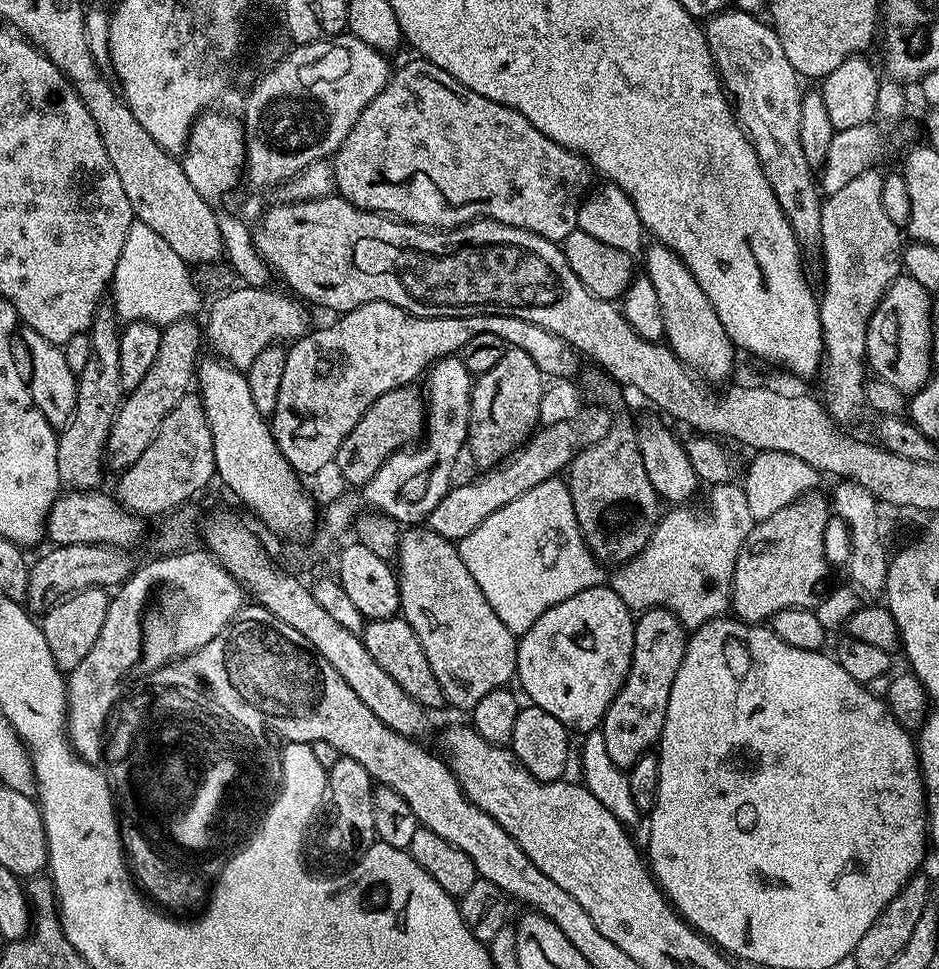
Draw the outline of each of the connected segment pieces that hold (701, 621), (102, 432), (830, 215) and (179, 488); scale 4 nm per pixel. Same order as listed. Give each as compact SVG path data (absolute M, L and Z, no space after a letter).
M736 482L715 484L709 491L710 504L706 513L692 512L687 508L676 508L672 510L674 512L665 511L656 523L647 546L633 560L619 565L613 571L616 572L613 576L611 573L610 587L633 613L639 614L650 608L667 608L669 612L675 613L687 631L693 632L729 611L737 554L752 533L756 521L749 509L743 485L736 485Z
M108 302L101 303L92 319L90 335L92 349L86 366L78 374L76 389L78 398L70 422L59 429L58 474L63 487L73 491L91 491L97 489L100 479L106 473L104 447L110 434L110 426L116 421L116 411L120 408L122 389L118 370L118 346L120 345L121 323L116 310Z
M867 168L862 174L858 174L854 178L850 178L850 182L846 182L846 186L842 186L842 190L831 193L822 203L822 234L820 235L819 251L824 252L824 296L819 297L820 321L822 322L822 334L824 335L824 359L822 361L822 377L824 381L820 384L819 399L822 401L824 409L827 410L833 423L839 426L849 426L860 416L860 411L865 411L864 403L864 386L866 383L866 365L868 362L868 351L866 350L866 334L868 333L868 323L874 313L876 307L880 305L880 300L886 294L886 290L892 283L902 274L904 267L904 250L906 247L905 237L902 235L901 225L890 222L890 217L886 215L886 210L882 207L882 182L885 173L876 168Z
M189 394L182 398L182 402L178 402L178 406L174 406L174 410L170 410L170 414L166 414L166 418L162 418L162 426L158 426L158 434L154 434L154 442L150 442L150 446L146 446L146 450L142 450L142 458L138 458L138 462L134 462L130 467L119 473L118 480L120 485L117 486L115 495L121 504L130 512L136 513L141 518L149 518L148 516L160 516L163 512L168 512L171 508L176 508L179 504L184 504L191 498L195 492L200 492L207 486L216 476L216 463L214 462L214 438L210 434L210 422L206 418L206 410L204 404L200 401L199 395Z

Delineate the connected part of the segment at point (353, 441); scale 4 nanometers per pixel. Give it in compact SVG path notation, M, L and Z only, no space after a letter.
M416 386L395 388L382 398L378 398L362 414L358 426L346 434L342 446L338 450L334 461L334 468L340 471L340 476L348 484L363 486L370 478L374 478L376 471L384 465L387 456L393 456L399 449L411 445L416 431L423 429L426 424L426 400Z

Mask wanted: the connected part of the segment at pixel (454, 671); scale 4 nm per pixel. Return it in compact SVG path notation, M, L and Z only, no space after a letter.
M408 526L400 533L400 539L394 553L394 571L400 581L400 611L404 621L418 634L426 662L442 686L442 694L449 705L470 710L490 690L508 688L516 674L517 633L506 630L502 618L494 614L486 594L478 590L478 582L466 570L462 562L460 549L455 543L442 538L427 526Z

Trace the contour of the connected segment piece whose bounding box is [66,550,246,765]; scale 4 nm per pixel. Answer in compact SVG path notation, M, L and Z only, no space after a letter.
M188 551L164 554L156 558L160 560L152 560L141 568L139 565L132 575L115 589L114 595L108 601L106 622L102 622L102 631L98 633L94 646L90 646L90 654L86 654L86 658L82 658L82 662L78 662L78 666L74 666L74 670L67 673L68 740L77 756L82 757L87 764L101 763L102 753L106 748L106 725L121 699L120 687L123 686L124 679L131 674L132 667L139 662L143 652L144 664L148 668L156 668L163 660L172 660L176 655L187 657L206 646L210 638L214 638L227 624L241 615L243 608L240 607L244 604L244 596L246 600L242 585L220 565L211 552Z

